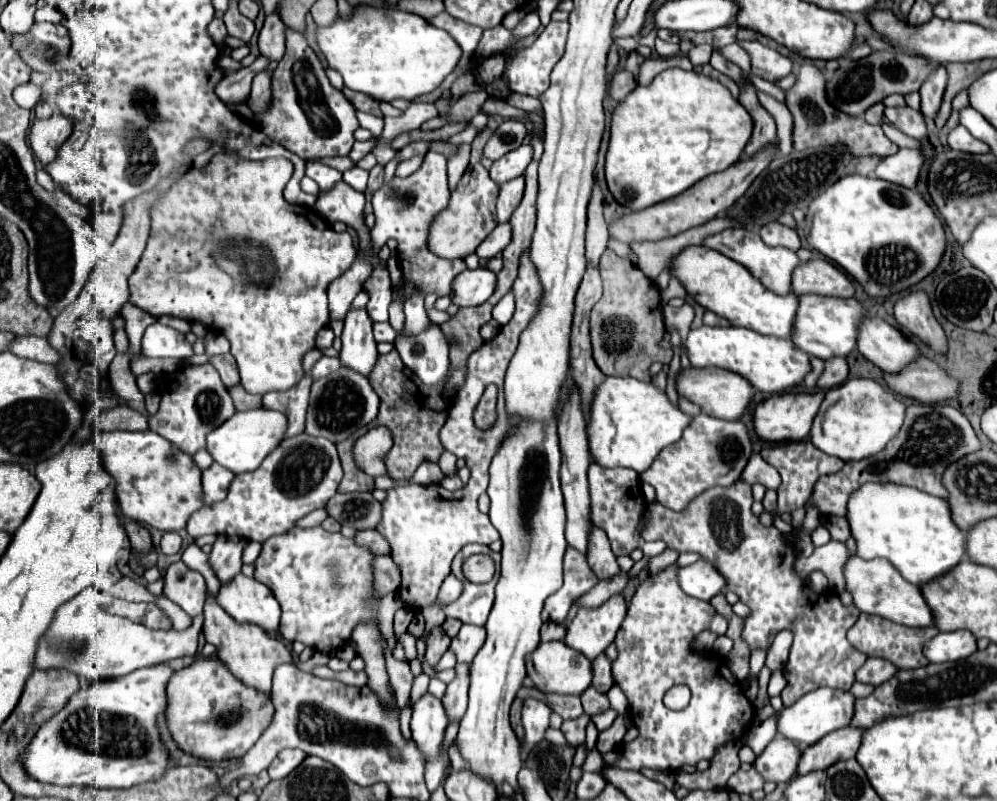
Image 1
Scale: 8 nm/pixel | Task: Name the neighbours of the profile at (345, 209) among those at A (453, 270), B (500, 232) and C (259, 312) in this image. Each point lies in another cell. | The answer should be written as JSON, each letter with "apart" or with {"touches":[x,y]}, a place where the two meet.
{"A":{"touches":[369,241]},"B":"apart","C":{"touches":[321,216]}}

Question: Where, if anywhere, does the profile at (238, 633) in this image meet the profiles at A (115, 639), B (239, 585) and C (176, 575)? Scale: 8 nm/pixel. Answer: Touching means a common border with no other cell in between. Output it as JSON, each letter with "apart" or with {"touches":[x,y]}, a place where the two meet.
{"A":{"touches":[202,623]},"B":{"touches":[239,620]},"C":{"touches":[204,601]}}

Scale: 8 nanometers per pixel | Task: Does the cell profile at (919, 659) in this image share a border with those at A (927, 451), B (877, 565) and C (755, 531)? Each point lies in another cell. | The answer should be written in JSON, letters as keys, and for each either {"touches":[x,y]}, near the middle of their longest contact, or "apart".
{"A":"apart","B":{"touches":[894,621]},"C":{"touches":[850,642]}}

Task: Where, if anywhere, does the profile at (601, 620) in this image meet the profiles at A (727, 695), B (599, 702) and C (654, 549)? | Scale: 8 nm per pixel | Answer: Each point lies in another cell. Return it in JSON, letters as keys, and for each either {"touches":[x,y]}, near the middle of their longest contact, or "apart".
{"A":{"touches":[622,622]},"B":"apart","C":"apart"}

